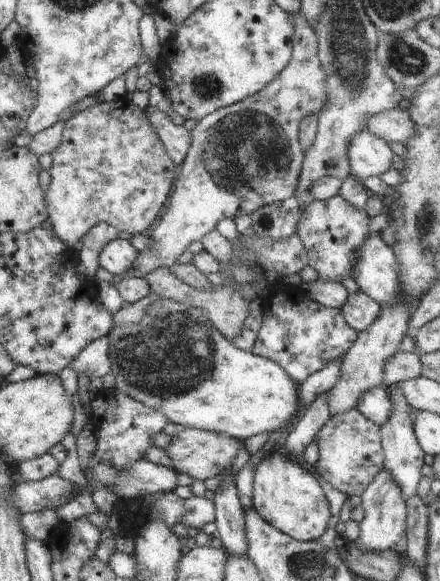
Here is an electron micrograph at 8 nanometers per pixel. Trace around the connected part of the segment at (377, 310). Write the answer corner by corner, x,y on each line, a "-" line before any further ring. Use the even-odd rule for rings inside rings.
361,290
351,293
348,303
345,303
340,311
344,314
345,321
358,334
361,331
367,331
381,317
381,305
373,297
367,296

